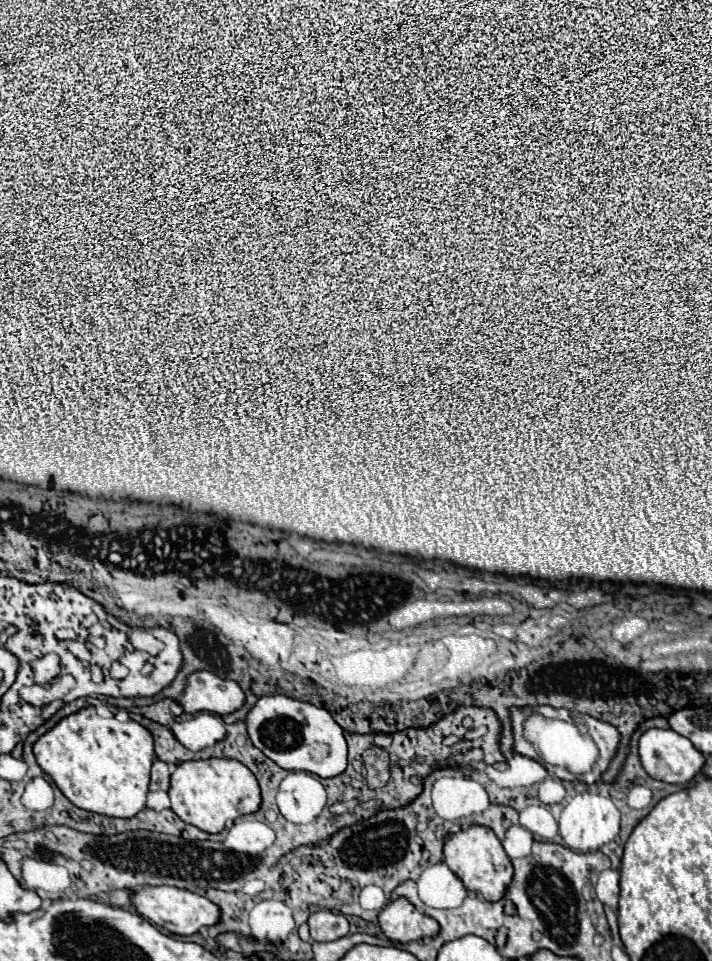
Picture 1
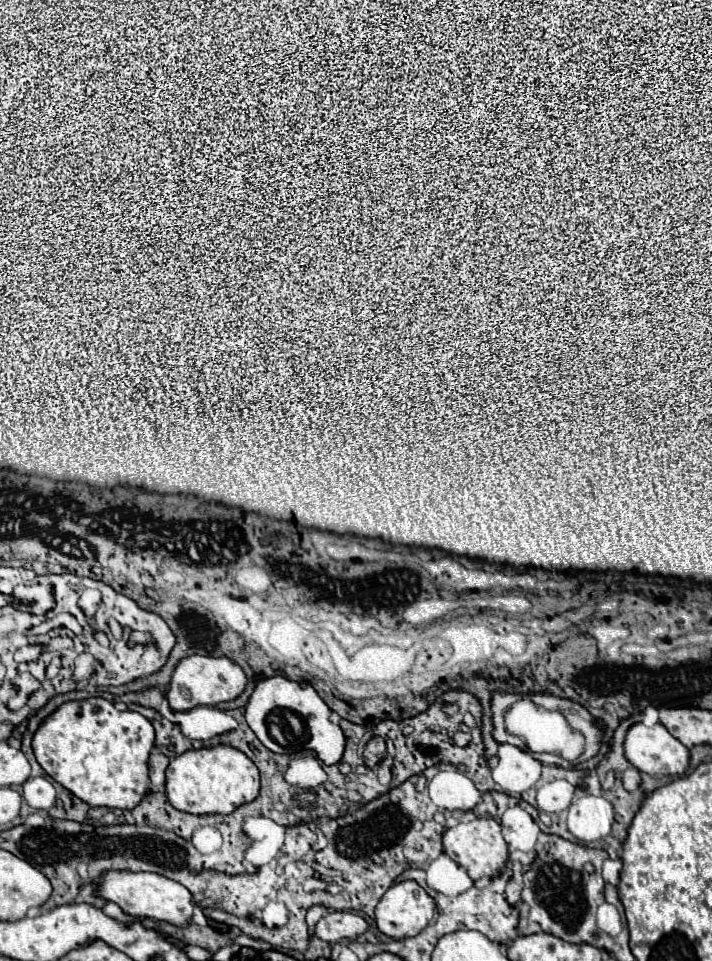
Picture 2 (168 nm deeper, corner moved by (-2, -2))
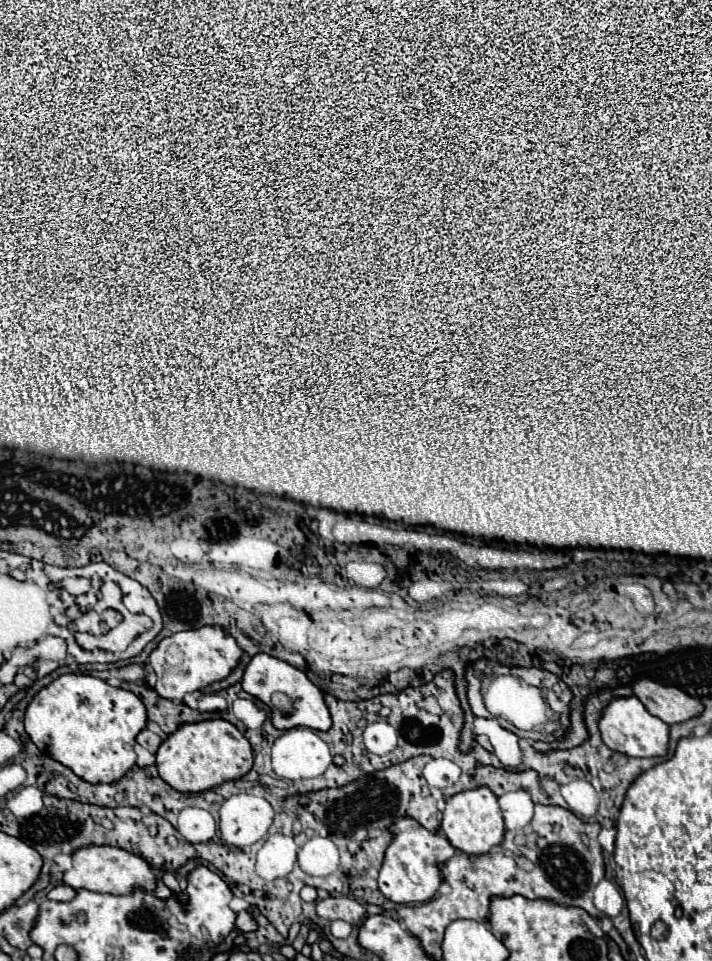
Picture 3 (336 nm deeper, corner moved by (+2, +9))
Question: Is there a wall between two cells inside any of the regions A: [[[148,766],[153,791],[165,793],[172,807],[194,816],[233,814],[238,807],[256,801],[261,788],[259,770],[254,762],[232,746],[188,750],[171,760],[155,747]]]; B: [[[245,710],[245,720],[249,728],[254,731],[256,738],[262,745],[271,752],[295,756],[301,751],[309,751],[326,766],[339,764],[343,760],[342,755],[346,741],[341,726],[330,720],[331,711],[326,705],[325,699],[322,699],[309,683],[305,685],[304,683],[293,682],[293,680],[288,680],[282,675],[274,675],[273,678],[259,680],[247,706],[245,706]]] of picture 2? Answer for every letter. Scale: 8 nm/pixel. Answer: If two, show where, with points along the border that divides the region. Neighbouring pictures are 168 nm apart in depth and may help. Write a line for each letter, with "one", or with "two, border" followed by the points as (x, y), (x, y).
A: two, border (170, 760), (165, 769), (165, 792)
B: one

